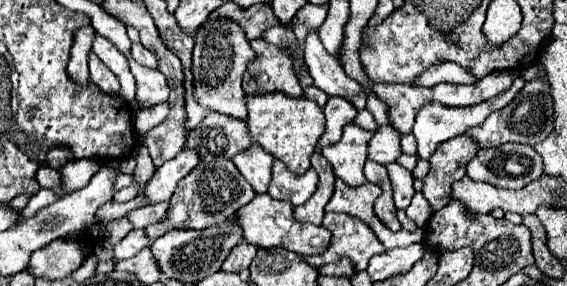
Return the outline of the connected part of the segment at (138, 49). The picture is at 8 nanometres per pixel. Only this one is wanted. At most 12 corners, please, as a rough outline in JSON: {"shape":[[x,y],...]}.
{"shape":[[134,43],[130,53],[136,63],[158,67],[154,53],[142,43]]}

